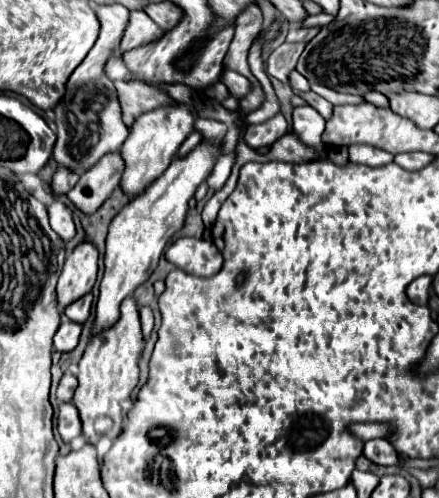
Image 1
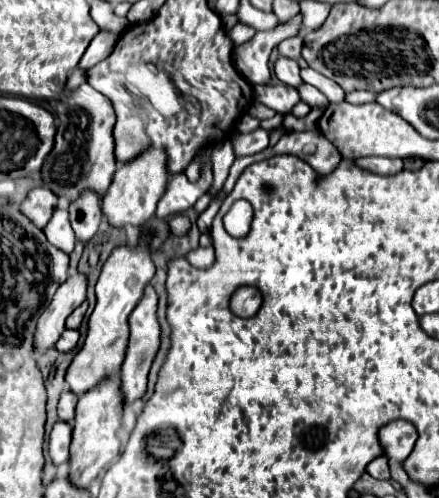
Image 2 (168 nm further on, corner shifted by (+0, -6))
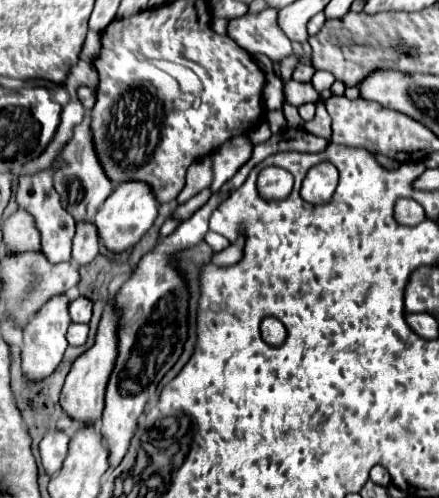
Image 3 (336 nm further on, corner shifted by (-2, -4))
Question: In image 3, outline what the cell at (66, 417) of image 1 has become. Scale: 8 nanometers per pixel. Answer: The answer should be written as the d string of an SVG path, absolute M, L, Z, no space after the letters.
M51 431L43 437L39 443L41 451L41 463L47 475L59 473L65 457L67 457L67 447L69 447L69 437L63 431Z

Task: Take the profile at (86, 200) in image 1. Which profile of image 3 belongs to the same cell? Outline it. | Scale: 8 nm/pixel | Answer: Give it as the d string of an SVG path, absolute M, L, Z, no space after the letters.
M79 223L77 233L73 237L73 251L71 251L71 261L77 267L83 267L91 263L99 253L99 237L97 229L93 223Z

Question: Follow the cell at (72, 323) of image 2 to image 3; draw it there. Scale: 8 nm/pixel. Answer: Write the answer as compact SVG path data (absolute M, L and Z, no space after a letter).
M77 297L69 305L69 315L73 323L89 323L91 319L91 301L87 297Z

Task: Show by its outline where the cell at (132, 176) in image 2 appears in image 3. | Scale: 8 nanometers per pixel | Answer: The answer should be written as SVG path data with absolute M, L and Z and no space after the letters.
M127 181L113 189L113 193L107 197L107 201L101 205L99 213L95 215L95 227L99 233L101 243L111 253L123 253L139 243L139 239L149 231L153 221L157 219L157 199L149 185L143 185L139 181Z

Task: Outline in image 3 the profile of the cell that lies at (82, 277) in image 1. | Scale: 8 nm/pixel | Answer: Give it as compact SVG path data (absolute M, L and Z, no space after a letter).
M57 295L51 301L47 301L43 305L43 309L39 309L39 313L35 313L35 317L25 325L23 343L21 343L21 371L29 383L43 381L57 369L57 365L61 363L63 353L67 349L65 333L67 333L69 325L71 325L69 297L65 297L65 295Z

